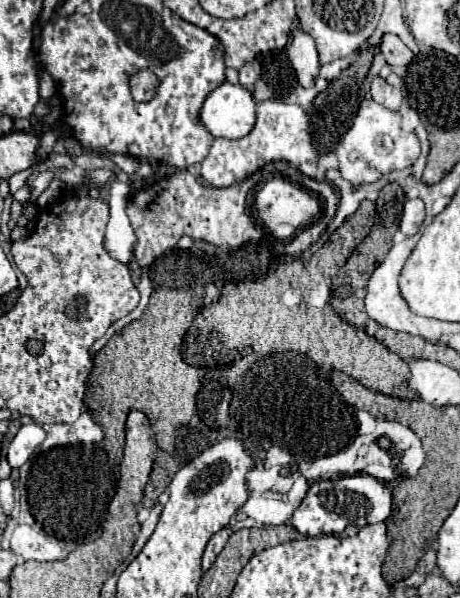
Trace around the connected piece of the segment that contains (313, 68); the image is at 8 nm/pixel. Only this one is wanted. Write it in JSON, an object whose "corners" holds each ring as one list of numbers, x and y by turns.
{"corners":[[299,26,293,30,291,44,287,46,287,56,297,72,297,80,301,86,313,86,319,74,319,58,315,40,309,34,303,34]]}

